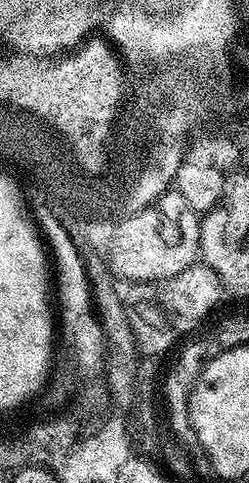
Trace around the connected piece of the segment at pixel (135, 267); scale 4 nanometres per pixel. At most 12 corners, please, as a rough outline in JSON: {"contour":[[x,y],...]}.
{"contour":[[180,192],[130,215],[106,241],[124,283],[178,275],[200,257]]}

